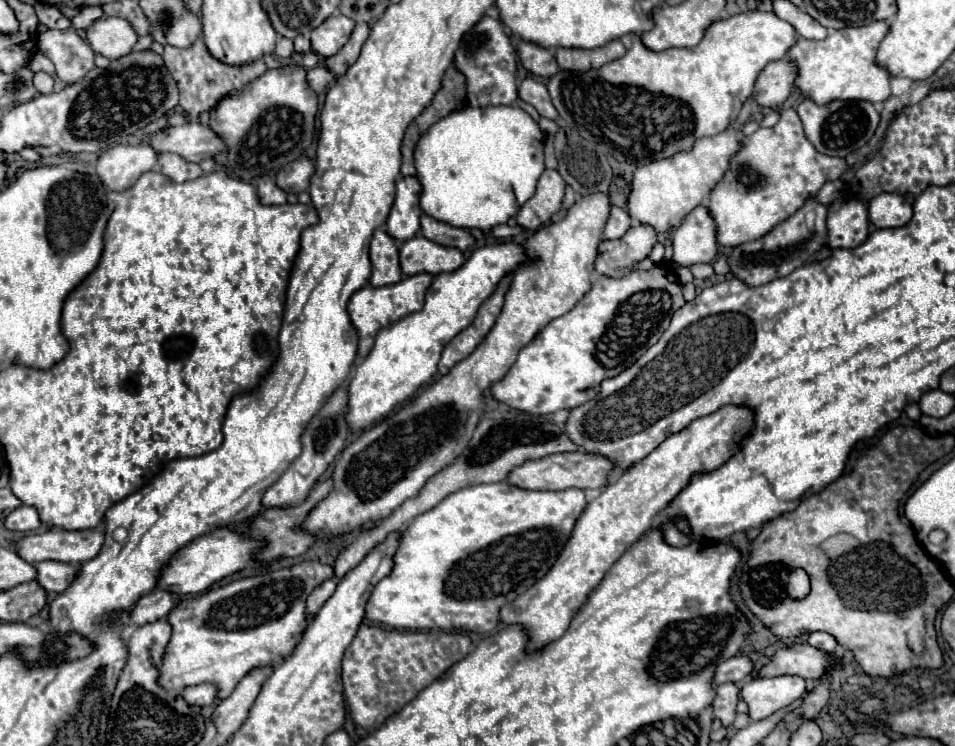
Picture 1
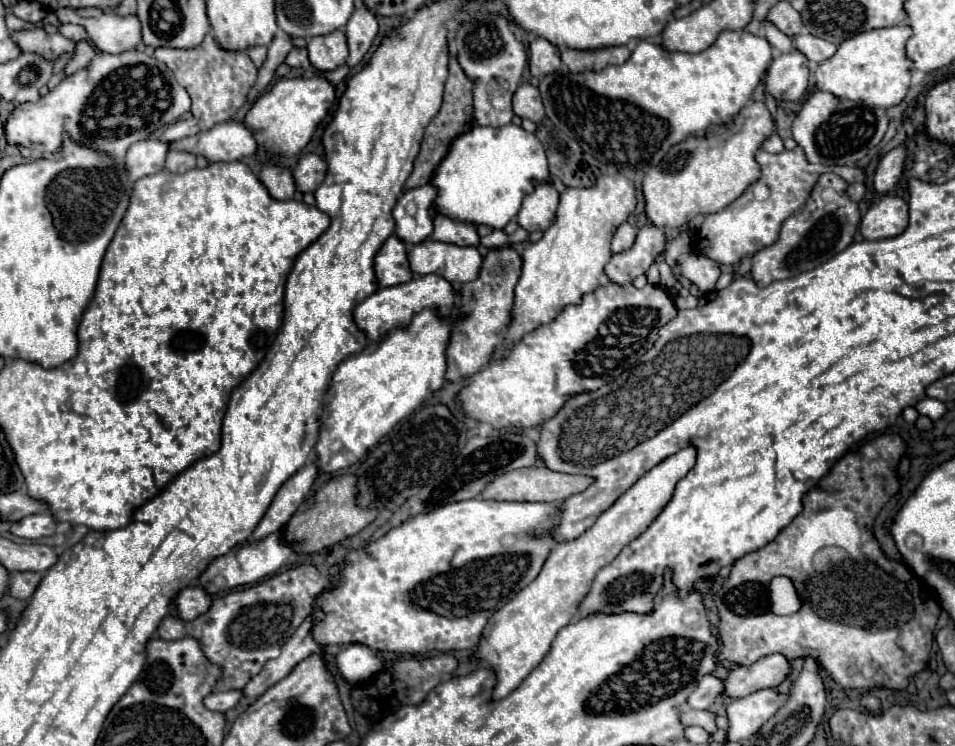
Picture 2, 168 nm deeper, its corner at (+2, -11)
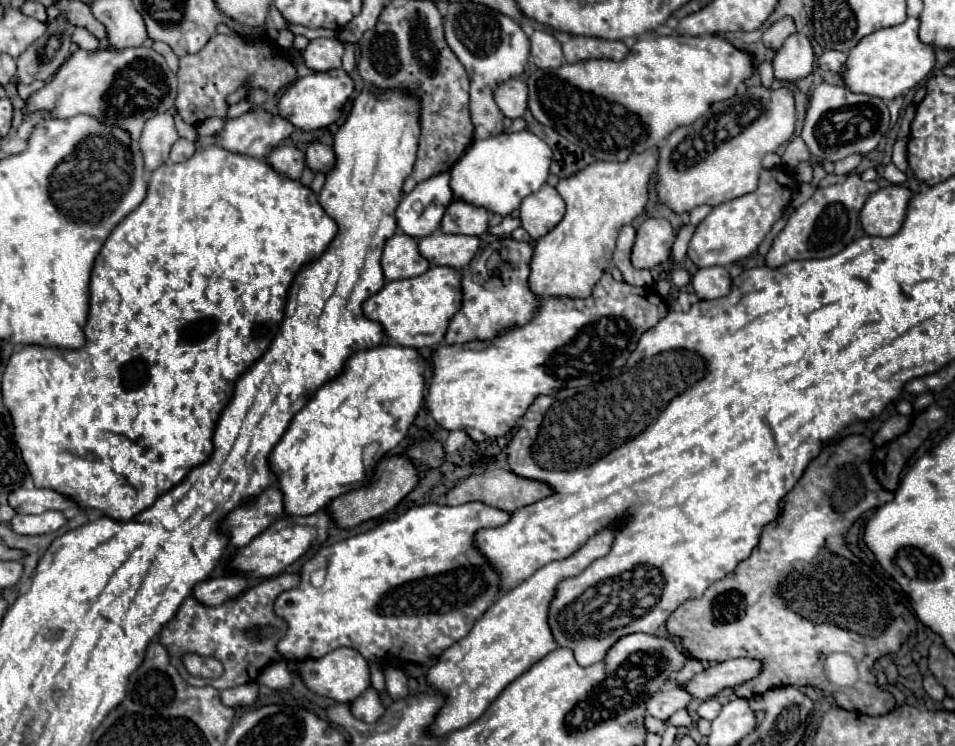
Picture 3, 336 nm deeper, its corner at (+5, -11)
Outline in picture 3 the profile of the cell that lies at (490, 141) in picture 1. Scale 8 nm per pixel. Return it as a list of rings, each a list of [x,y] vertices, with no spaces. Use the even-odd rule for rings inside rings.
[[[527,129],[519,133],[501,133],[489,139],[475,139],[451,169],[453,197],[505,217],[521,205],[523,197],[533,195],[545,185],[551,157],[551,147]]]

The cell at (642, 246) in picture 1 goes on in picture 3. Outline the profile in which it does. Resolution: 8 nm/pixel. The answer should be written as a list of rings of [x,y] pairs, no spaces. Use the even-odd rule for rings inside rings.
[[[645,219],[637,229],[631,263],[637,269],[653,269],[667,263],[671,259],[673,239],[675,231],[667,219]]]

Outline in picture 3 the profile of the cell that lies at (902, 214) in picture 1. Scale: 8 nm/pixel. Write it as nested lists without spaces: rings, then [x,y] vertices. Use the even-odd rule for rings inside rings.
[[[889,185],[873,193],[859,215],[865,233],[877,237],[895,235],[903,225],[909,197],[911,191],[901,185]]]

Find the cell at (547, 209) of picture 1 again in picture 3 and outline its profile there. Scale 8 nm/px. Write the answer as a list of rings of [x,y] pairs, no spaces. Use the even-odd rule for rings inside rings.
[[[545,183],[537,193],[523,199],[519,211],[523,229],[531,235],[533,241],[537,241],[563,219],[565,201],[555,187]]]

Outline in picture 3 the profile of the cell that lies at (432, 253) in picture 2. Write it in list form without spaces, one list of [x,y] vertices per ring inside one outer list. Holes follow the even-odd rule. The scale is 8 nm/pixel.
[[[435,231],[419,239],[419,251],[431,265],[451,265],[455,269],[463,269],[475,257],[479,243],[479,237]]]

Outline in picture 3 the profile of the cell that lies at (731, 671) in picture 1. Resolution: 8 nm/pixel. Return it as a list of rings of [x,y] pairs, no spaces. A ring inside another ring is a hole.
[[[665,687],[661,691],[657,691],[655,695],[647,697],[647,713],[659,719],[667,719],[671,713],[675,713],[677,709],[685,709],[687,703],[691,703],[691,695],[679,687]]]

